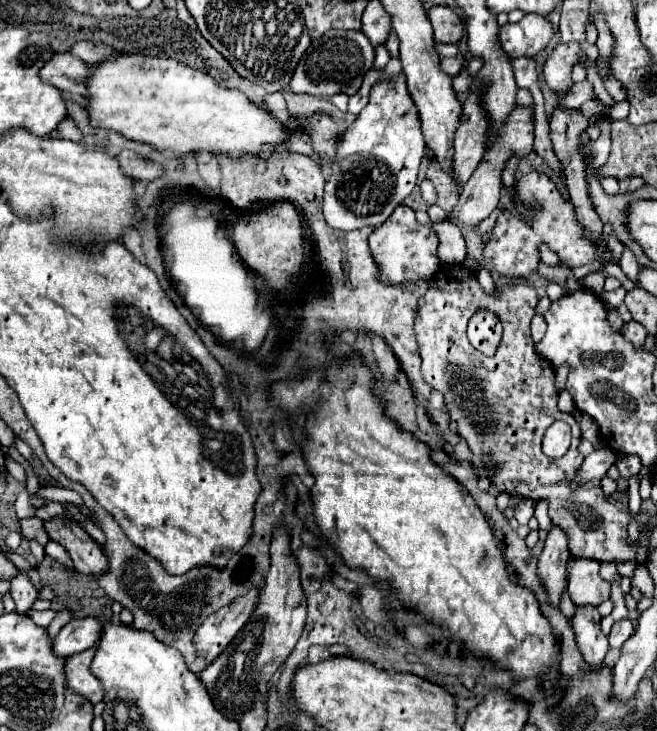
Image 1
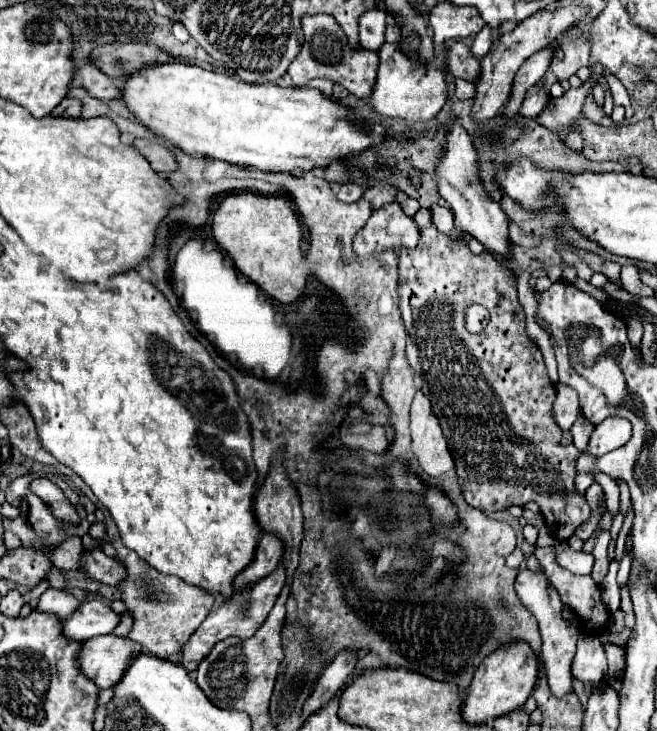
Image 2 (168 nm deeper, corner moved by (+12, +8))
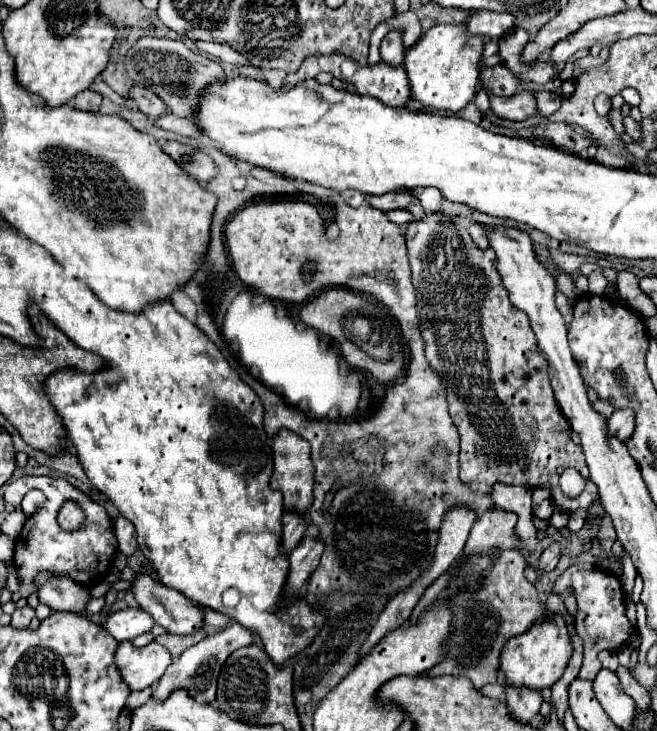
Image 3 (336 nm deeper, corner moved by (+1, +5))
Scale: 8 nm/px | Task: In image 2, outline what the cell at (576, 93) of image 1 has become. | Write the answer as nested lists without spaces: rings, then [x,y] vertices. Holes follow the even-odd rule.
[[[534,86],[532,90],[528,90],[528,96],[526,96],[526,100],[524,100],[522,108],[520,108],[520,114],[524,118],[532,118],[534,120],[548,106],[550,98],[552,98],[550,92],[546,92],[542,86]]]

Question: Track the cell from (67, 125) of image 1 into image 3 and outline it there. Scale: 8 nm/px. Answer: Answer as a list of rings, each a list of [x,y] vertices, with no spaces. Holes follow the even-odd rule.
[[[83,91],[75,97],[75,109],[81,109],[81,111],[99,111],[99,105],[101,105],[101,95],[95,93],[95,91]]]

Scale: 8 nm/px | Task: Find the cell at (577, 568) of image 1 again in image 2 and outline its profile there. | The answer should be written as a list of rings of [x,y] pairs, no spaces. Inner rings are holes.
[[[536,548],[536,558],[548,580],[562,596],[562,602],[570,606],[582,620],[588,632],[606,630],[610,622],[610,612],[606,610],[600,594],[600,586],[592,580],[592,576],[576,576],[570,570],[562,568],[556,562],[554,548]]]

